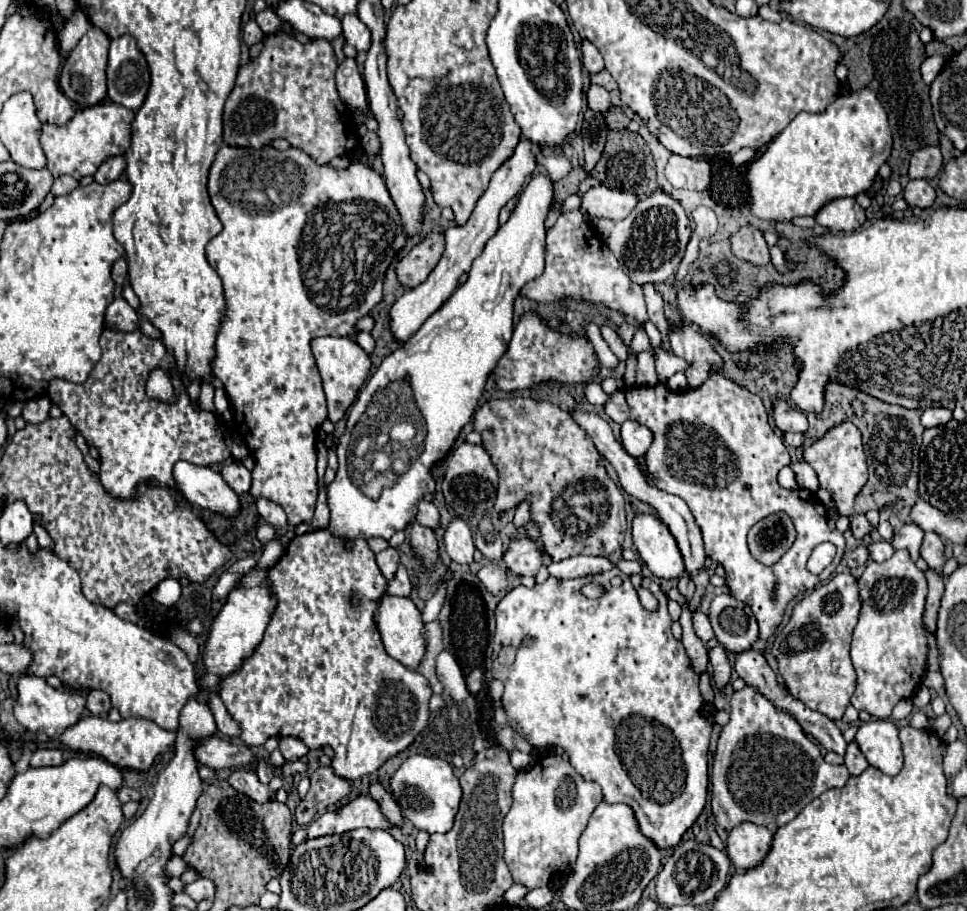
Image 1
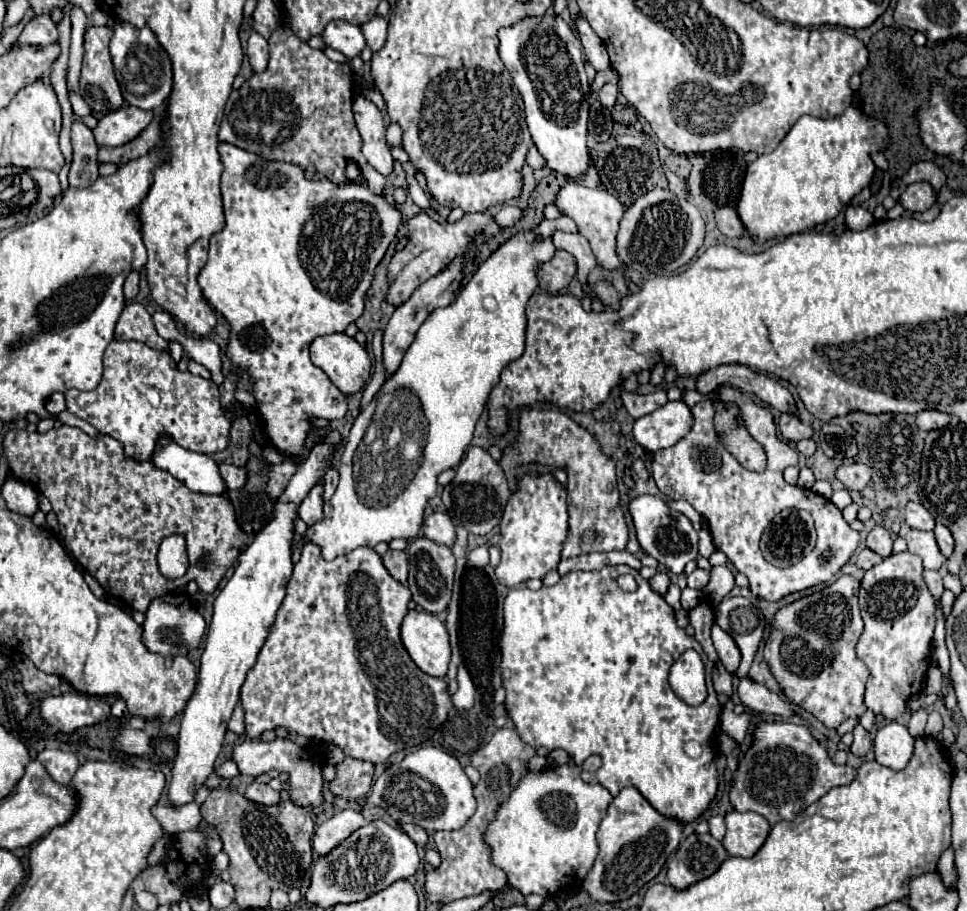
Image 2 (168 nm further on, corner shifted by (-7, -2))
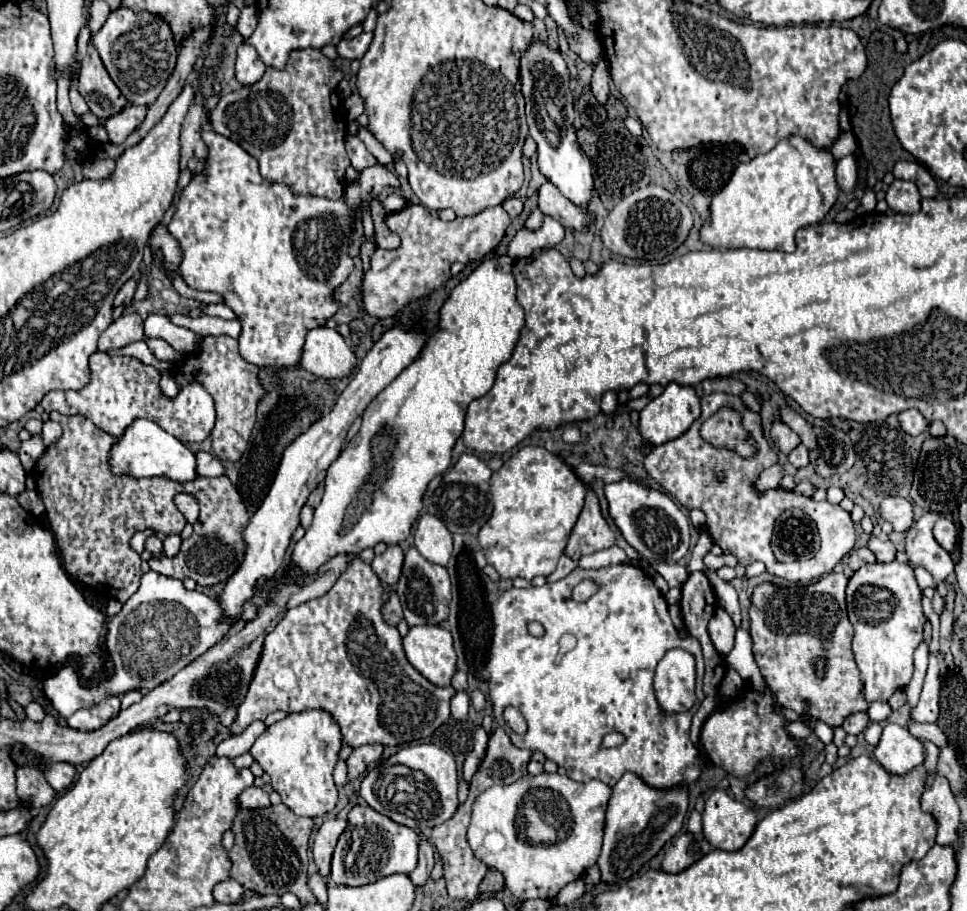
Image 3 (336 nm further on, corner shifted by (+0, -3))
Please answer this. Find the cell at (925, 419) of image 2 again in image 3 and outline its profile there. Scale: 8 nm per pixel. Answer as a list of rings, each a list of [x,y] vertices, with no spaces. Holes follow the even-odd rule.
[[[910,408],[910,410],[904,410],[898,414],[898,420],[902,422],[902,430],[906,430],[910,436],[918,436],[922,434],[924,430],[928,430],[928,420],[916,410],[916,408]]]

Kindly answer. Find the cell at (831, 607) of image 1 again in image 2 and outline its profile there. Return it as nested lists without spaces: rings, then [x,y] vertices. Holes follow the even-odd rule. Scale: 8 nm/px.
[[[841,575],[833,585],[813,595],[801,597],[789,605],[783,605],[781,609],[775,611],[771,635],[765,641],[765,649],[763,649],[767,667],[781,685],[785,697],[793,705],[803,707],[805,711],[815,715],[829,729],[837,729],[845,719],[861,717],[867,711],[863,703],[863,695],[865,695],[869,669],[855,653],[855,645],[863,633],[863,619],[859,615],[857,591],[859,591],[859,581],[851,575]]]

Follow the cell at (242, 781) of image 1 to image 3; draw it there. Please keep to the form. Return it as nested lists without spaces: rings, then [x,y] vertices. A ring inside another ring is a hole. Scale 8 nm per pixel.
[[[256,786],[246,788],[246,790],[238,796],[238,800],[240,800],[240,806],[242,806],[242,808],[250,808],[250,810],[270,806],[270,798],[268,798],[266,790],[264,790],[264,788],[256,788]]]

